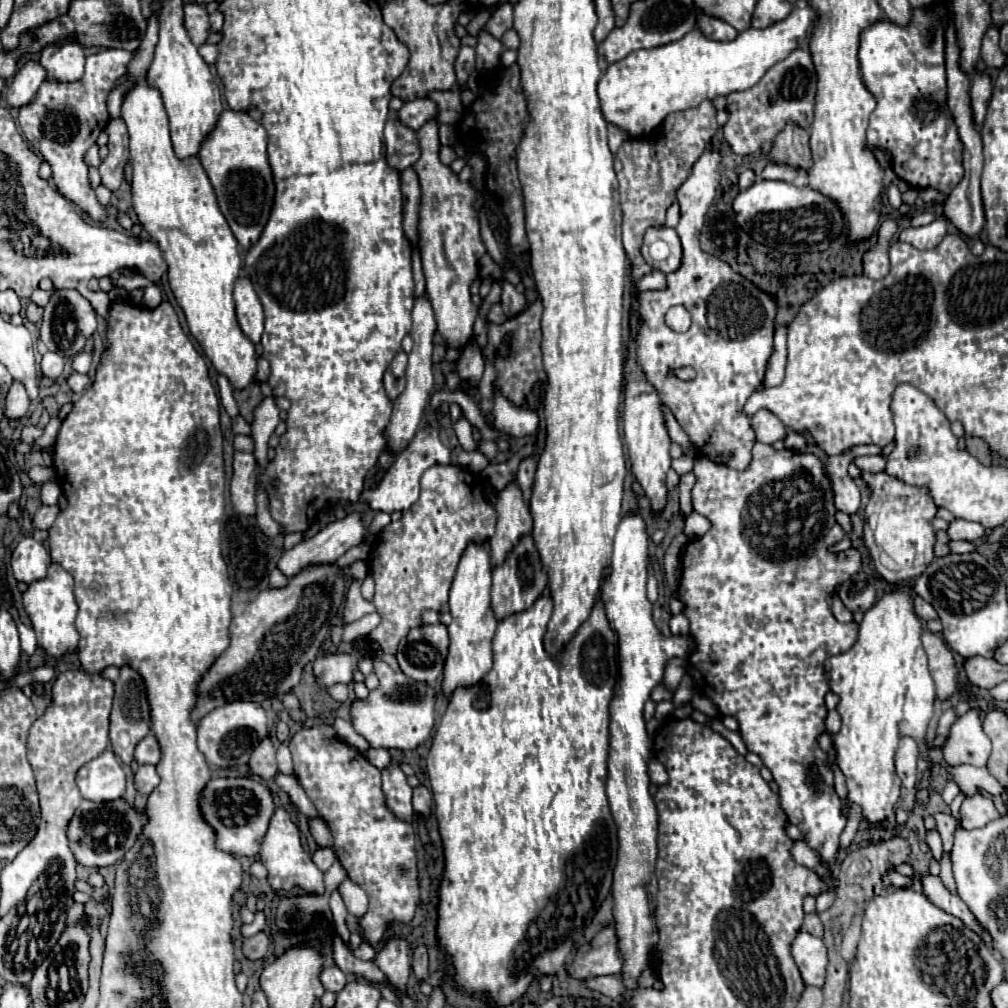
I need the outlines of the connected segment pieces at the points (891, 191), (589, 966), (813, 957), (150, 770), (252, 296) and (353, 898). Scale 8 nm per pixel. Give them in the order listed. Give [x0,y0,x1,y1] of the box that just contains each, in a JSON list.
[[888,178,902,209],[568,922,624,980],[792,930,828,988],[134,766,160,796],[234,278,264,342],[338,878,368,916]]

